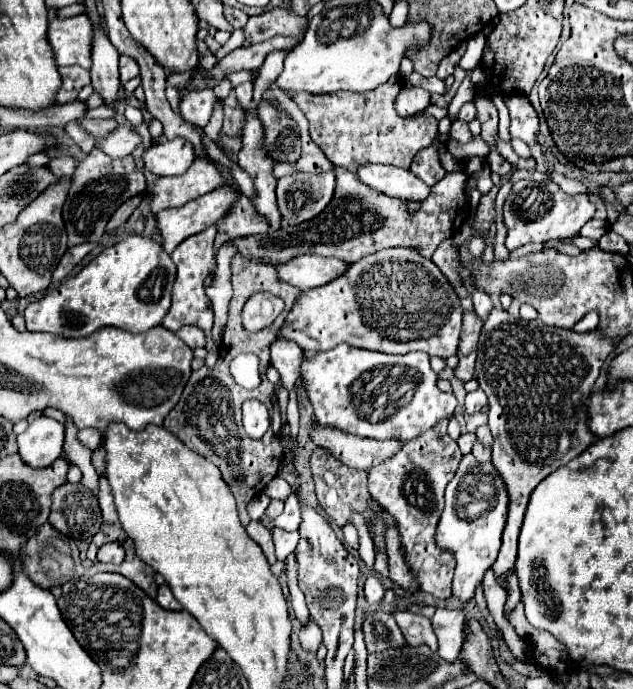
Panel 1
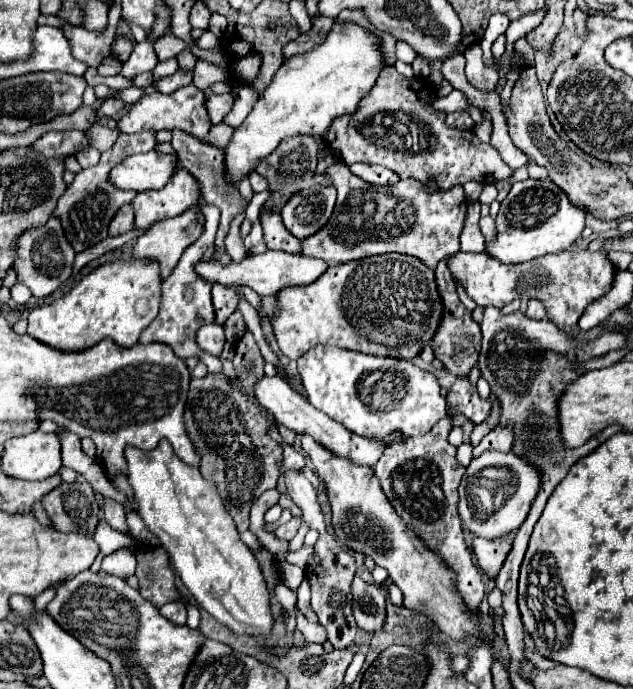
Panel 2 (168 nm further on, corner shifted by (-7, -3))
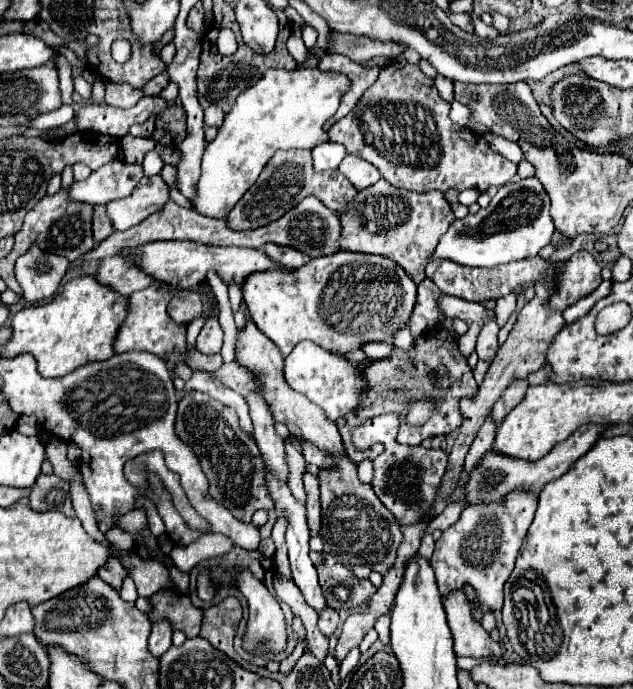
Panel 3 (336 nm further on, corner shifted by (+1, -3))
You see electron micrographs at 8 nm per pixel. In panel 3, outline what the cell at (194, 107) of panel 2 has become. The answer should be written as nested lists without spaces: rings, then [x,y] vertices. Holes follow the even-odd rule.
[[[146,96],[136,106],[126,108],[126,110],[92,102],[92,104],[84,104],[74,114],[74,122],[78,130],[82,132],[102,132],[110,136],[126,136],[132,124],[148,120],[150,112],[160,114],[162,110],[166,110],[166,100],[162,100],[160,96],[154,96],[154,98]]]

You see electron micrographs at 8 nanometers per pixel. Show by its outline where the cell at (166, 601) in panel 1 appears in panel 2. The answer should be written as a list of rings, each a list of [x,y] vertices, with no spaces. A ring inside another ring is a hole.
[[[178,600],[176,602],[168,602],[166,606],[162,606],[160,612],[162,612],[164,618],[172,620],[178,626],[184,626],[186,624],[186,606],[182,602],[178,602]]]

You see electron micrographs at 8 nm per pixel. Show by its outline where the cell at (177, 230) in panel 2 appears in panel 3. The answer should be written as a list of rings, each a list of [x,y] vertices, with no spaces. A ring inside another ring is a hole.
[[[116,256],[104,258],[98,266],[96,280],[106,284],[120,296],[130,296],[136,290],[144,290],[150,286],[150,276],[142,276],[138,268],[130,268],[130,264],[122,264]]]

